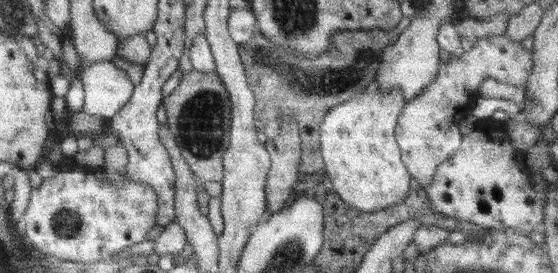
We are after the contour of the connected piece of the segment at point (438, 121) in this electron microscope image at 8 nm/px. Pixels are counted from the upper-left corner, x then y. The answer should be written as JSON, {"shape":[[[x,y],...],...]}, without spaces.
{"shape":[[[489,35],[479,38],[479,41],[468,52],[462,53],[460,58],[451,59],[448,63],[439,65],[436,79],[415,99],[405,102],[397,119],[395,138],[401,149],[401,160],[408,173],[416,179],[422,188],[430,187],[437,167],[454,155],[462,143],[462,134],[458,128],[461,119],[471,113],[475,106],[479,85],[488,77],[500,83],[508,83],[522,87],[526,85],[533,68],[532,52],[526,51],[521,42],[514,43],[504,35]]]}

